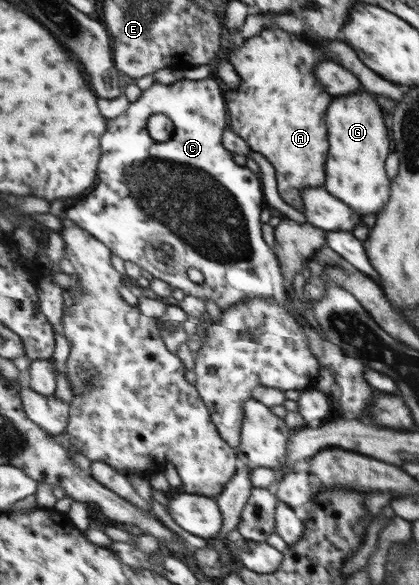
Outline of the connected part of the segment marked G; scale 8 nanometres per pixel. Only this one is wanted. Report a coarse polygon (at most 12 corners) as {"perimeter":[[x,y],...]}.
{"perimeter":[[374,96],[328,110],[324,188],[361,218],[391,198],[390,138]]}

